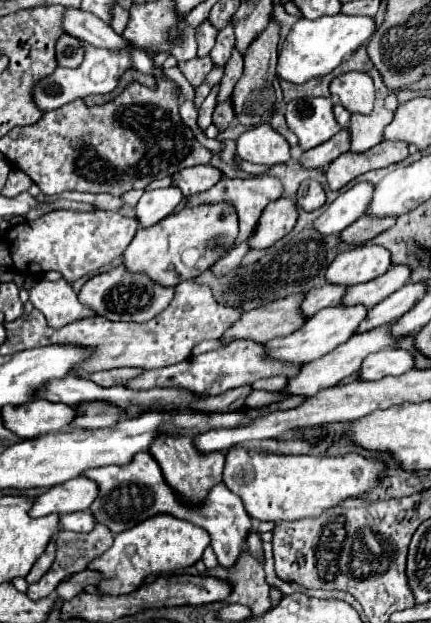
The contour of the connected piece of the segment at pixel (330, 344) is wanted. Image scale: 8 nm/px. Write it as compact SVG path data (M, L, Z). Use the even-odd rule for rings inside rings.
M362 304L356 306L334 306L334 308L324 308L318 314L310 316L306 320L306 326L302 326L302 330L296 330L294 334L286 336L286 338L274 338L268 342L268 354L272 358L278 360L288 360L294 364L308 364L316 358L322 358L324 354L332 352L334 348L338 348L340 344L344 344L350 336L354 336L362 324L362 320L366 318L368 308Z

